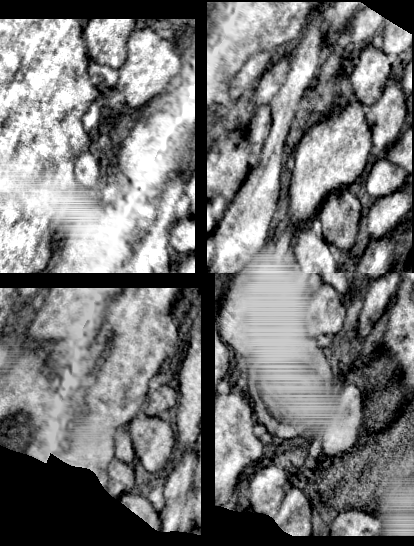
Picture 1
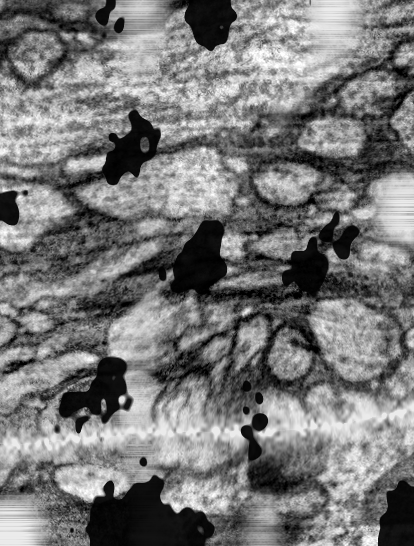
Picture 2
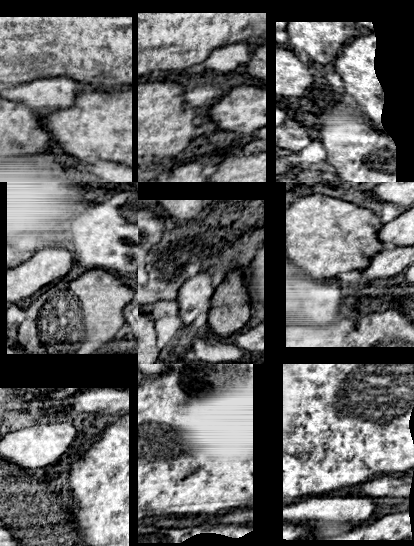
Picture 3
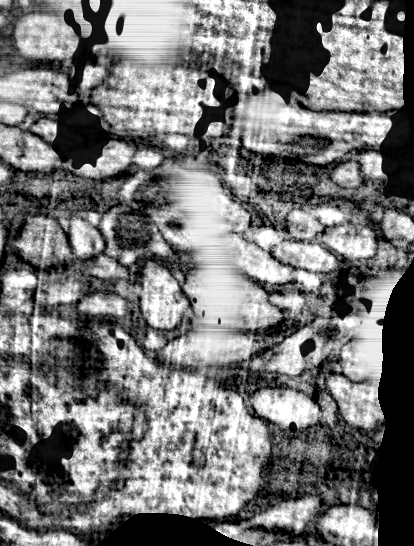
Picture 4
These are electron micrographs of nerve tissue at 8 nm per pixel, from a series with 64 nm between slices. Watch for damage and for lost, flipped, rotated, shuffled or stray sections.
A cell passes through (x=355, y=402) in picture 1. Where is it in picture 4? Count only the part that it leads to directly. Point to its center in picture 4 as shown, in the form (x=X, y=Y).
(x=285, y=408)

